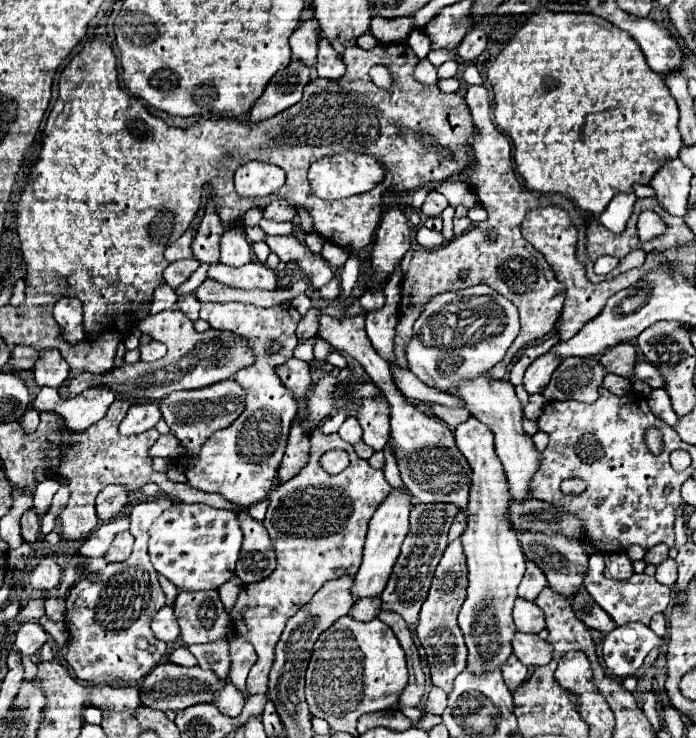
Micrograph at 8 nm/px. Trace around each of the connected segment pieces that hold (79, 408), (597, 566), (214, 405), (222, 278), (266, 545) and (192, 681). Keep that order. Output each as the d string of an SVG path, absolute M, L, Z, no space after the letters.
M42 388L34 400L34 408L40 412L52 410L66 420L68 430L82 432L102 420L114 400L114 392L106 388L88 388L70 400L60 398L56 388Z
M592 554L588 560L588 570L584 574L584 588L590 592L590 596L598 602L600 608L608 612L608 616L616 622L616 626L628 624L628 622L642 622L650 624L652 616L658 612L664 612L670 604L672 590L668 586L658 584L654 578L646 574L634 574L628 580L610 580L602 574L604 570L604 558L600 554Z
M230 378L230 380L222 380L222 384L212 384L210 388L200 388L200 390L182 390L182 392L172 392L170 396L166 396L166 398L162 398L162 400L160 400L160 412L162 412L162 418L166 420L166 424L170 426L170 430L172 430L172 432L174 432L174 434L178 436L178 440L180 440L180 442L186 447L187 454L190 456L187 457L187 465L189 467L192 467L195 464L198 452L200 452L200 448L202 448L202 444L204 444L204 442L206 442L206 440L208 440L208 438L210 438L210 436L212 436L212 434L214 434L216 430L228 428L228 426L230 426L230 424L232 424L232 422L234 422L234 420L236 420L236 418L238 418L238 416L240 416L240 414L244 412L244 406L246 406L246 392L244 392L244 388L242 388L242 386L240 386L240 384L236 382L236 380L232 380L232 378Z
M250 262L250 264L244 264L242 268L230 268L224 264L214 264L208 268L208 278L218 280L226 286L234 286L234 288L276 290L274 270L264 268L260 262Z
M246 510L238 514L238 520L244 532L244 542L240 550L240 560L236 564L236 576L246 586L264 580L274 572L276 554L272 548L272 540L266 528L262 526L262 522L252 520Z
M158 664L146 678L144 678L144 684L140 686L140 702L142 706L148 706L148 708L154 708L154 710L184 710L188 706L194 706L194 704L202 704L202 702L210 702L212 700L212 694L216 690L220 690L222 686L226 686L224 680L216 678L214 672L208 672L208 670L202 670L198 666L192 666L192 668L184 668L184 666L176 666L176 664Z

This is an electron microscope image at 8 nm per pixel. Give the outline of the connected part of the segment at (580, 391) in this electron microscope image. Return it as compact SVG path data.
M564 358L554 370L554 376L544 390L544 398L548 402L578 400L590 404L598 400L596 392L602 386L604 376L606 372L598 358Z

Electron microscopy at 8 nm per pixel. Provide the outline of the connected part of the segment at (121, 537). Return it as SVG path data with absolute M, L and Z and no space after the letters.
M120 532L118 536L114 536L104 558L108 562L124 562L132 552L132 544L134 544L134 536L130 532Z

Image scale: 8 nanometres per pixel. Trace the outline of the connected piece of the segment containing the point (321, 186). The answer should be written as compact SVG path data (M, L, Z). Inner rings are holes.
M344 152L334 156L324 156L322 160L316 160L310 166L308 182L312 186L312 192L322 199L338 200L372 190L382 182L385 176L385 169L374 156L358 154L358 152Z

